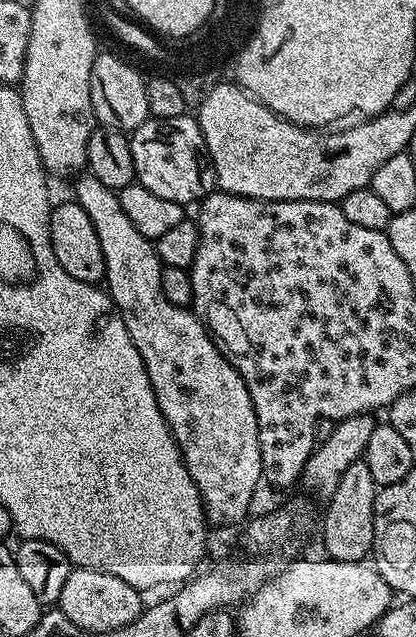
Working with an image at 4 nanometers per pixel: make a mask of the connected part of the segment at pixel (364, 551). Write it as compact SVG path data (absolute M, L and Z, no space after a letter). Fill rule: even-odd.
M361 459L346 467L338 491L326 502L324 513L324 549L333 561L364 561L372 553L374 539L374 503L378 487L370 467ZM367 555L367 556L366 556Z

